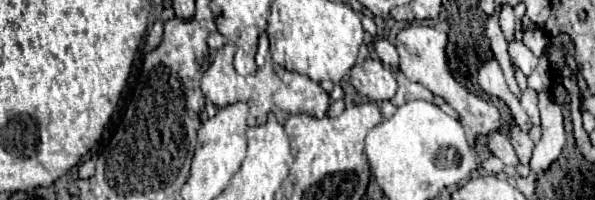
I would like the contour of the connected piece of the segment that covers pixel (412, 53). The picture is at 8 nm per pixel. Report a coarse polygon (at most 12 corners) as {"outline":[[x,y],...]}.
{"outline":[[446,33],[396,37],[400,69],[458,113],[468,145],[508,125],[494,103],[452,77]]}

